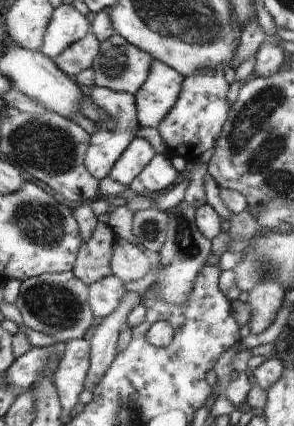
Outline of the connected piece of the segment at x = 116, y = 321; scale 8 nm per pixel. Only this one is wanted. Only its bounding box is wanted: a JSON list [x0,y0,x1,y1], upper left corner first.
[84,291,140,391]

